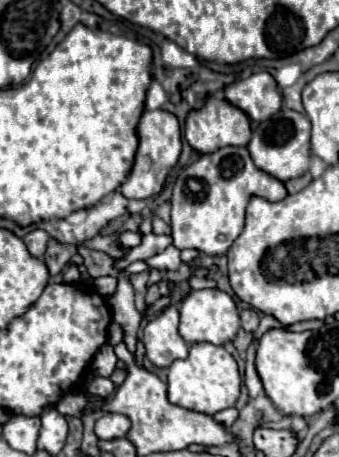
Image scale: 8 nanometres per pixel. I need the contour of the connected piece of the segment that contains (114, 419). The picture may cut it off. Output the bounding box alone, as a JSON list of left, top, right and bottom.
[96,414,132,440]

